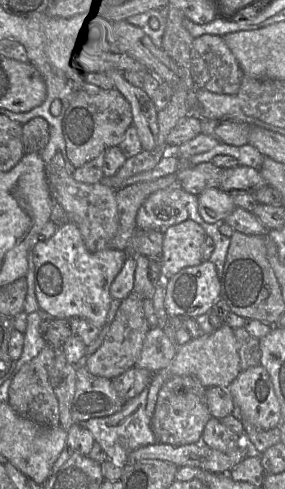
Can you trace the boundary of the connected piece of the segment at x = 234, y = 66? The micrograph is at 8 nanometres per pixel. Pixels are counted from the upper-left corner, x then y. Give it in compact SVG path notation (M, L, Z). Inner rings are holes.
M204 34L191 46L190 76L196 88L236 95L243 72L222 36Z

